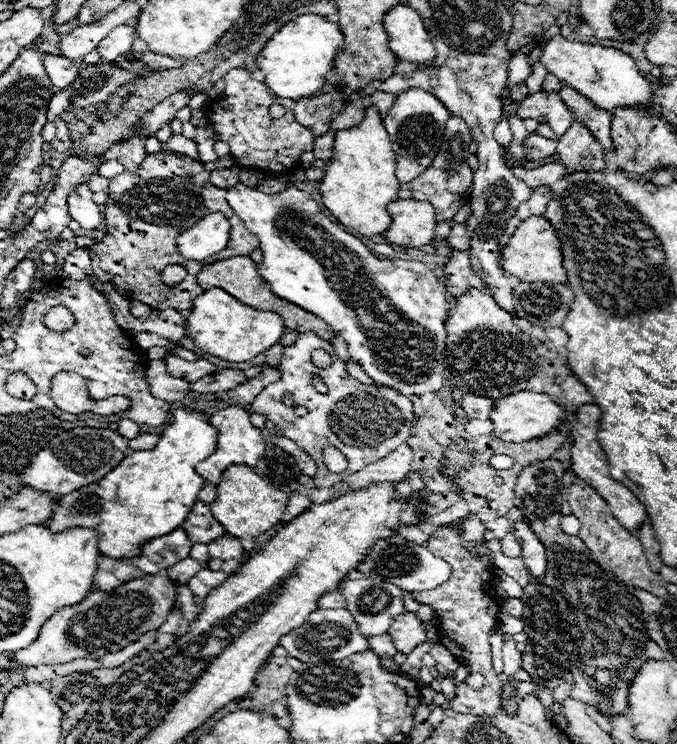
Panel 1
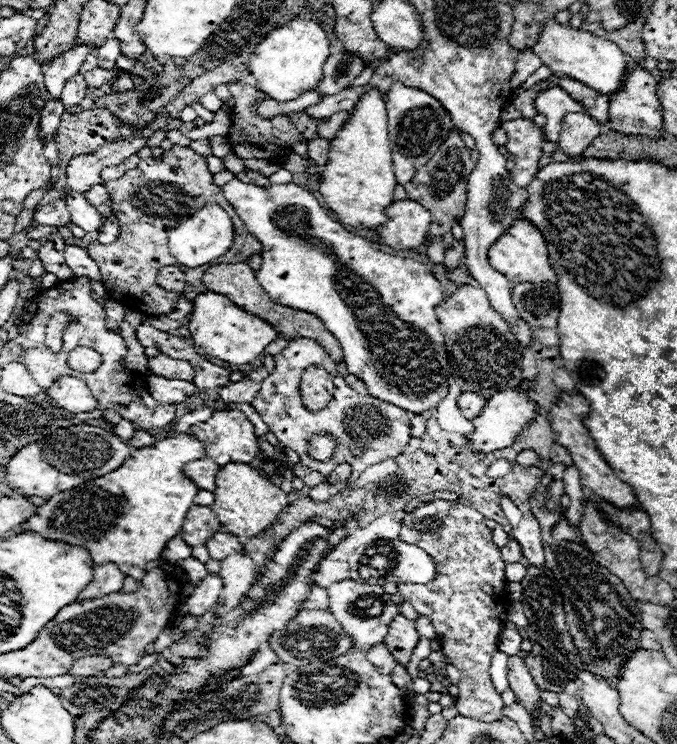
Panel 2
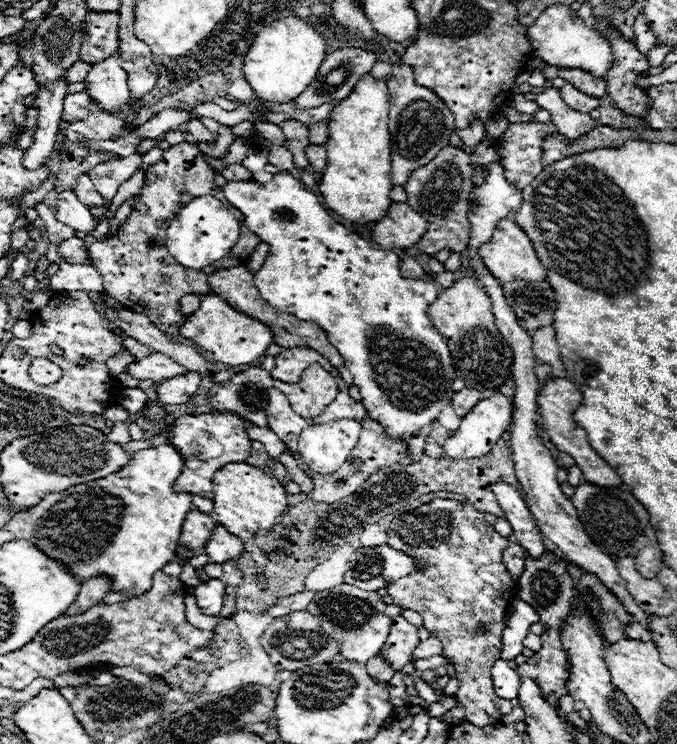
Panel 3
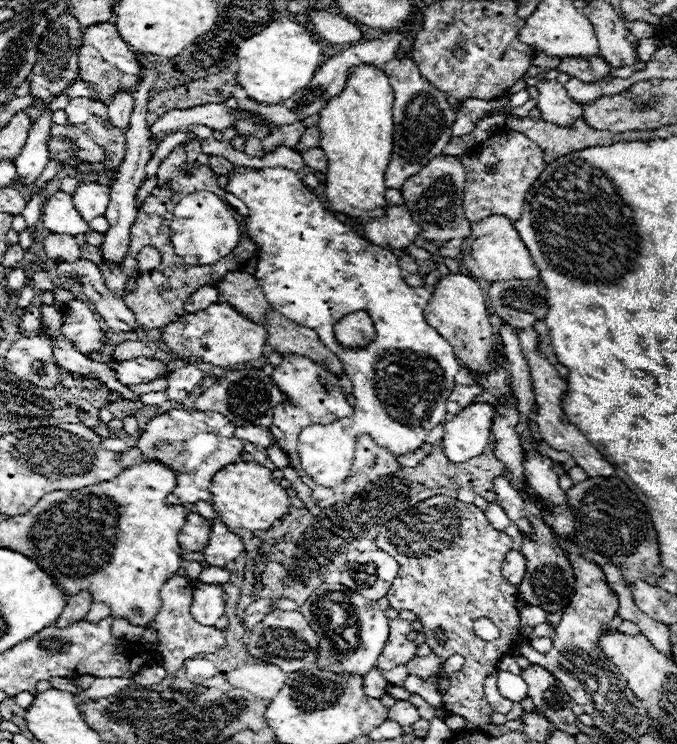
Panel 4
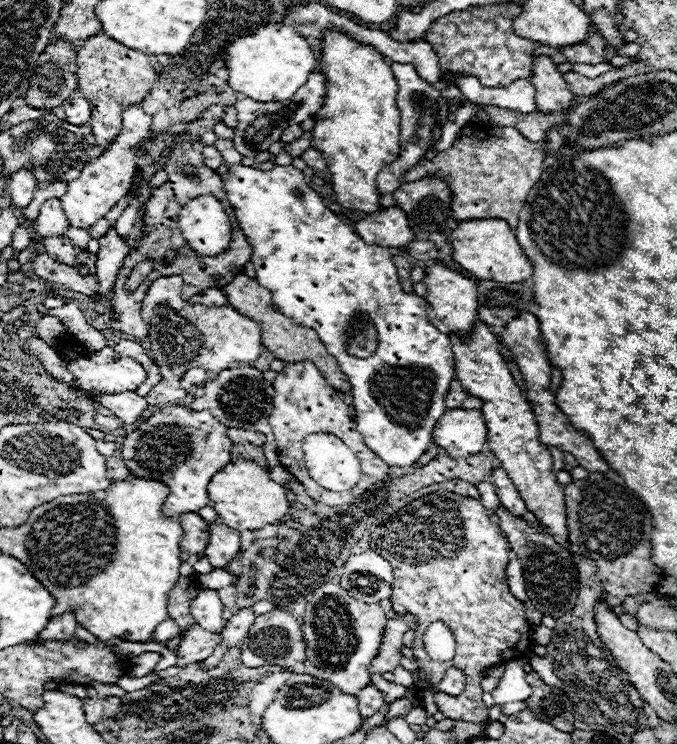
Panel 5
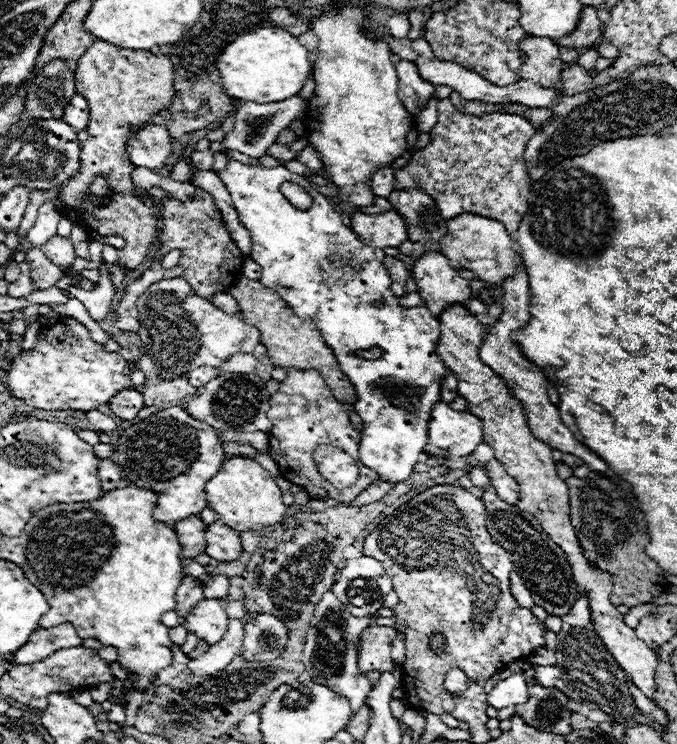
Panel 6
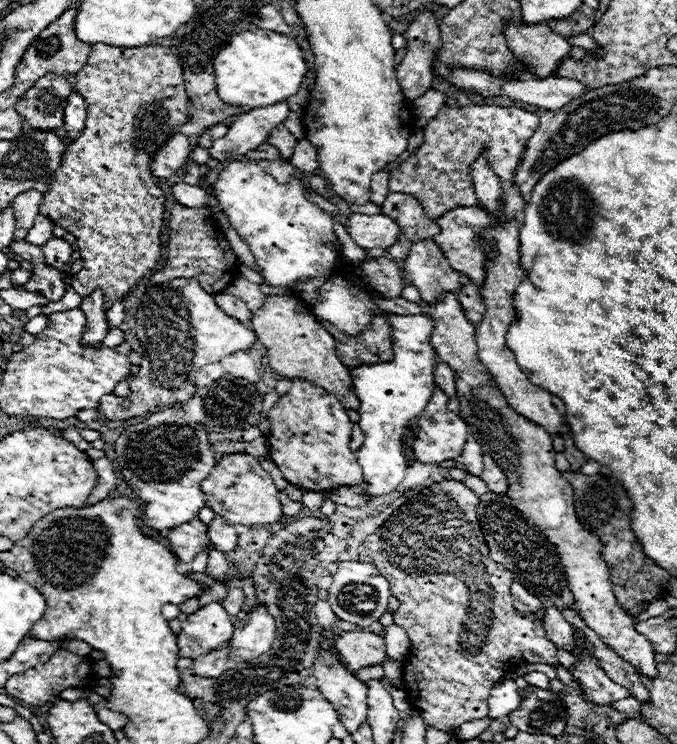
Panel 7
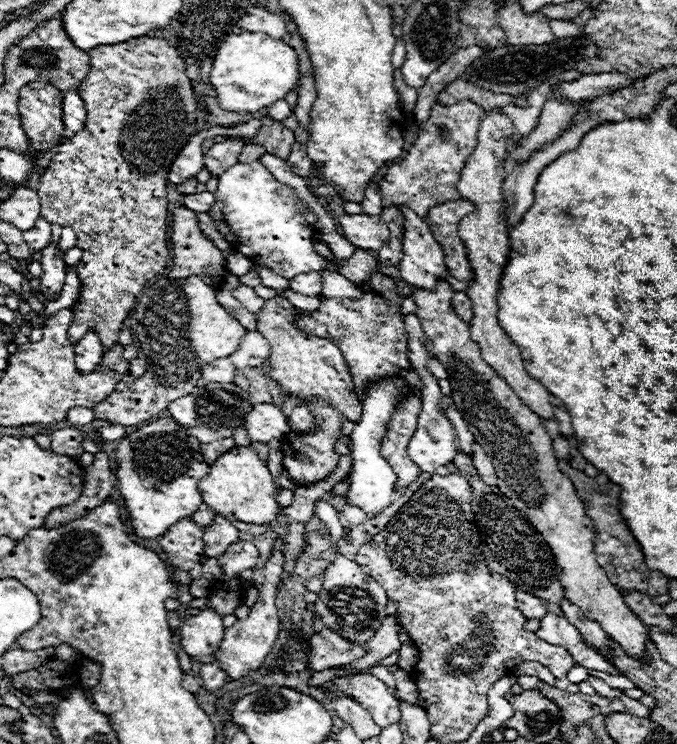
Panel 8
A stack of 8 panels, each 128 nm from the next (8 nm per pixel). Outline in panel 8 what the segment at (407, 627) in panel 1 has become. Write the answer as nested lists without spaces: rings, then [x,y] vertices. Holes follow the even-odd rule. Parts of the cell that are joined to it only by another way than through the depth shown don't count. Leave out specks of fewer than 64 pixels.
[[[324,628],[310,640],[310,668],[326,670],[326,668],[342,668],[346,664],[356,662],[366,654],[366,646],[350,642],[342,638],[338,632]]]

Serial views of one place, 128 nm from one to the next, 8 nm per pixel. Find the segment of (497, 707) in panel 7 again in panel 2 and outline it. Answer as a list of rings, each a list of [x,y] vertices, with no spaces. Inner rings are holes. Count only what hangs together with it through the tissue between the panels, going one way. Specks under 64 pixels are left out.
[[[496,650],[494,656],[492,656],[490,676],[492,676],[492,682],[494,682],[494,686],[498,688],[500,694],[508,688],[508,666],[506,666],[506,662],[508,662],[508,656],[504,652]]]

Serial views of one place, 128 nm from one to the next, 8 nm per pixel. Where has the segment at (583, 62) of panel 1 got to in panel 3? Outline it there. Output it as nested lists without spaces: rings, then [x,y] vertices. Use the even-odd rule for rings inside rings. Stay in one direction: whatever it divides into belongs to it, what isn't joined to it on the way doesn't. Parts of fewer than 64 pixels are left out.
[[[548,6],[540,18],[528,28],[526,32],[528,40],[530,40],[530,46],[534,48],[532,54],[542,58],[546,64],[550,66],[556,66],[556,68],[578,68],[578,70],[586,70],[590,74],[594,74],[594,78],[604,78],[606,72],[610,70],[610,66],[614,64],[614,58],[612,58],[612,48],[610,44],[590,26],[586,26],[578,16],[576,12],[570,12],[568,6]]]

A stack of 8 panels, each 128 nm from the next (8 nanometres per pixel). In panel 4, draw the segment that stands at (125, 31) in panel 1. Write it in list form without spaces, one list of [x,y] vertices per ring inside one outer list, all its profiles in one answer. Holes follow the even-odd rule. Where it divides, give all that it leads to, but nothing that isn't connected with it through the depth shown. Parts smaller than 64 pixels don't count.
[[[76,80],[76,82],[68,88],[68,92],[70,92],[70,98],[84,96],[84,98],[94,98],[94,100],[96,100],[96,94],[94,94],[92,86],[90,86],[88,82],[82,82],[82,80]],[[116,92],[106,108],[108,108],[110,124],[124,130],[128,126],[128,122],[130,122],[134,100],[132,100],[132,96],[128,92]]]

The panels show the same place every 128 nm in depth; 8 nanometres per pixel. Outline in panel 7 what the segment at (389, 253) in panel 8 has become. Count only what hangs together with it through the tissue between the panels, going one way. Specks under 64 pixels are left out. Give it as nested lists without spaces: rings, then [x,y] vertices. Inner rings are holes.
[[[398,192],[388,194],[386,202],[382,204],[382,212],[394,218],[402,228],[404,242],[396,242],[394,246],[388,248],[390,256],[396,260],[404,260],[410,254],[412,244],[436,238],[436,234],[440,232],[436,220],[432,220],[422,208],[422,204],[410,194],[398,194]]]

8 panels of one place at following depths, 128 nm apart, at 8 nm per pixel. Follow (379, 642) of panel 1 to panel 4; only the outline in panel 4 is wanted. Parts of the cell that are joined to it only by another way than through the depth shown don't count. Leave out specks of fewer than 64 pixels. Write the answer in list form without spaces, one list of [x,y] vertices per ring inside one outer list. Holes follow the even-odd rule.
[[[378,668],[370,670],[370,674],[366,674],[366,678],[364,678],[364,692],[370,698],[382,698],[386,686],[388,686],[388,682],[386,682],[384,674]]]

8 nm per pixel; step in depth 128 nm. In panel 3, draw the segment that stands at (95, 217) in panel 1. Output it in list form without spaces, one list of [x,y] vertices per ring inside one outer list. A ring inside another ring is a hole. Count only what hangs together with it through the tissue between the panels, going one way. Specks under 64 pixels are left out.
[[[72,190],[60,192],[58,202],[56,202],[56,220],[68,224],[74,230],[86,232],[86,234],[92,232],[98,224],[98,220],[92,216],[90,208],[84,206]]]

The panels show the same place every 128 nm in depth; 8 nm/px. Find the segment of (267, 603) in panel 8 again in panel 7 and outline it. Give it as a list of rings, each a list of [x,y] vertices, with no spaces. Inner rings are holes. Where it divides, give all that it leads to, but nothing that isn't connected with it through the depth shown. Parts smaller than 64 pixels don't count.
[[[258,606],[256,612],[248,614],[248,620],[242,622],[238,630],[234,630],[230,638],[230,646],[232,646],[230,658],[236,662],[254,660],[266,654],[266,650],[270,650],[274,638],[276,638],[274,618],[268,614],[264,606]]]

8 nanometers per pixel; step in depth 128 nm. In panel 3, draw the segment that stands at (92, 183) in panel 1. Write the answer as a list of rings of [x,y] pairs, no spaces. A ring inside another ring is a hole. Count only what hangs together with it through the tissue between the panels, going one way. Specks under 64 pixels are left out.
[[[88,174],[78,176],[78,182],[76,182],[74,192],[76,192],[78,198],[80,198],[86,206],[90,206],[90,208],[100,208],[100,206],[106,204],[106,200],[102,198],[102,194],[100,194],[100,192],[94,188],[94,184],[90,182],[90,176],[88,176]]]

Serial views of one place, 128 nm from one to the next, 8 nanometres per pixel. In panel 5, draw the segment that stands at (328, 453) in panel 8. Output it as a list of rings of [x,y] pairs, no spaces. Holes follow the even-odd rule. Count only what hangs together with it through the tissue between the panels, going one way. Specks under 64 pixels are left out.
[[[300,360],[300,362],[286,362],[282,372],[276,374],[274,382],[272,382],[276,394],[274,394],[274,410],[270,414],[270,426],[276,438],[276,448],[278,448],[278,456],[280,456],[280,464],[306,488],[308,496],[312,496],[318,504],[324,506],[342,506],[342,504],[350,504],[356,500],[356,496],[360,496],[364,490],[368,490],[370,486],[374,486],[376,482],[384,480],[390,472],[390,468],[386,468],[386,464],[382,462],[382,458],[378,458],[370,448],[366,448],[362,434],[356,430],[356,422],[350,416],[350,406],[344,404],[342,394],[338,390],[334,390],[326,378],[322,376],[322,372],[308,360]],[[312,432],[328,432],[328,434],[336,434],[338,438],[342,438],[356,454],[356,458],[360,460],[360,480],[358,484],[348,490],[348,492],[330,492],[322,486],[318,486],[306,472],[304,468],[304,454],[302,454],[302,440],[312,434]]]

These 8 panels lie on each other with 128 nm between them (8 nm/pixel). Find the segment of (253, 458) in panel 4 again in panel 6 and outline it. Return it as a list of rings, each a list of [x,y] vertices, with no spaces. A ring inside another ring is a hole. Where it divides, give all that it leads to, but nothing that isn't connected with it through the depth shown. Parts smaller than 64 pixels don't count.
[[[224,442],[224,456],[246,456],[246,458],[256,458],[256,450],[250,444],[238,444],[238,442]]]

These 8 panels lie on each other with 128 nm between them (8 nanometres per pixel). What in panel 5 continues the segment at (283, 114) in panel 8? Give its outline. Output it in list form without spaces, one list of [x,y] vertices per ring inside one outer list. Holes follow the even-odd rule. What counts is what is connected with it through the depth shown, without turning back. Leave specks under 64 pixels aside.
[[[314,72],[310,74],[306,86],[302,86],[302,90],[298,90],[298,94],[294,94],[294,98],[286,100],[286,102],[254,102],[252,98],[242,98],[238,100],[236,112],[238,112],[238,126],[234,128],[234,146],[242,156],[250,156],[254,158],[258,152],[264,152],[270,148],[272,142],[280,140],[282,130],[290,124],[300,124],[308,118],[314,118],[314,114],[322,108],[326,98],[326,74],[324,72]]]

